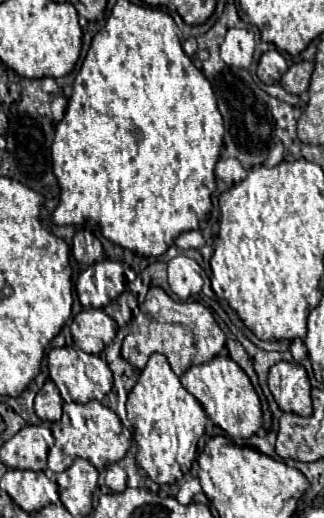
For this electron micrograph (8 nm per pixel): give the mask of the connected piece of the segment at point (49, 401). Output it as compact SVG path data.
M48 379L44 387L36 393L34 410L42 421L60 421L62 417L62 397L58 387Z

